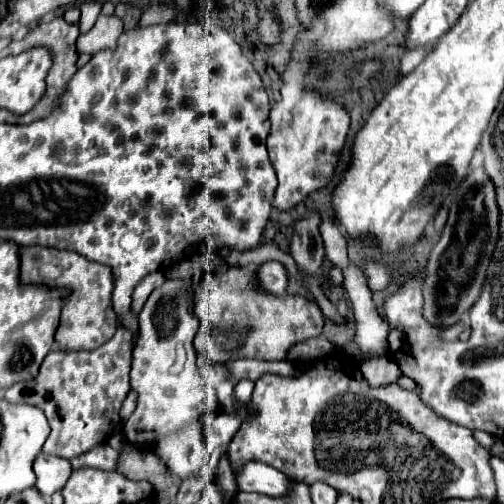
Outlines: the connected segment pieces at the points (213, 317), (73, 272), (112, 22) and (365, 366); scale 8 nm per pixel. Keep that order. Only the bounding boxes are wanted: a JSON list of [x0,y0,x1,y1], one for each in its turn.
[[191,266,325,360],[19,246,117,350],[75,14,123,54],[361,354,403,388]]

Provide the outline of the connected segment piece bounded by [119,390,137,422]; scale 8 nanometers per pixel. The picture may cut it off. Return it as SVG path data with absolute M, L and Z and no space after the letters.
M131 390L131 392L127 394L127 398L123 400L123 406L121 406L121 412L119 412L119 416L121 416L121 420L123 420L123 422L127 420L127 418L125 418L125 414L133 412L133 410L135 410L135 406L137 406L137 394L135 394L135 390Z

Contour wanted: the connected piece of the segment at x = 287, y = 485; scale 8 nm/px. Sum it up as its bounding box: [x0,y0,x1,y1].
[237,464,291,498]

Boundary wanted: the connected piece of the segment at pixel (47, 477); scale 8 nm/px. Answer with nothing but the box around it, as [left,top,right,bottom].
[33,454,71,498]

